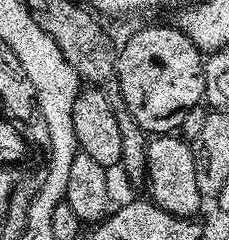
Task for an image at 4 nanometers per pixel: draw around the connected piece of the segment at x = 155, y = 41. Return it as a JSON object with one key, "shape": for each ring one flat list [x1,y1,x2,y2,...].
{"shape":[[178,26,143,27,128,37,117,51,117,77,125,105,144,133,158,137,182,128,185,113,204,102,204,52]]}

